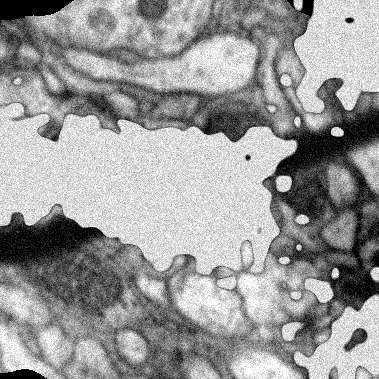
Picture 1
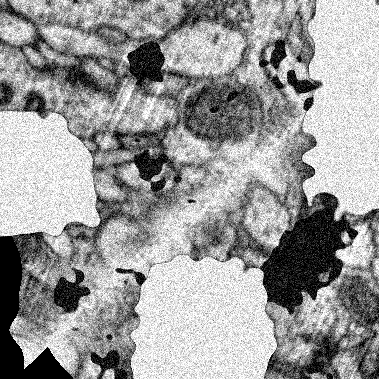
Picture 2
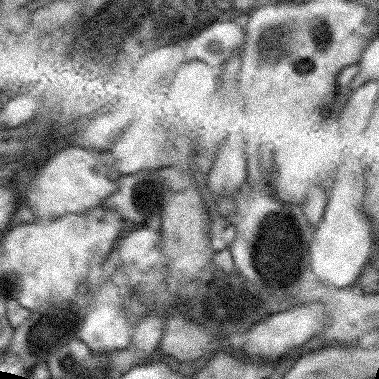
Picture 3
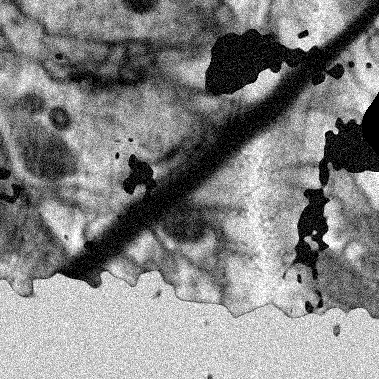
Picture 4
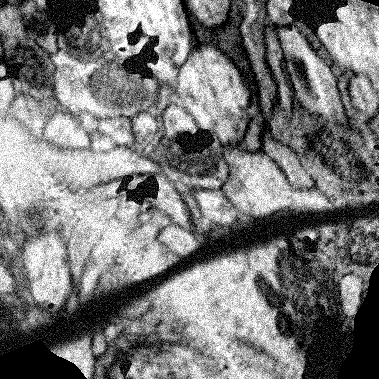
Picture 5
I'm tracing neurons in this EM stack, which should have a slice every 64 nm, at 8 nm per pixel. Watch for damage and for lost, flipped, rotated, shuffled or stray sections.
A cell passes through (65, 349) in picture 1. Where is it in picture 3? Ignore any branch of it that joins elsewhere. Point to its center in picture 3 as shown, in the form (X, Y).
(52, 17)

